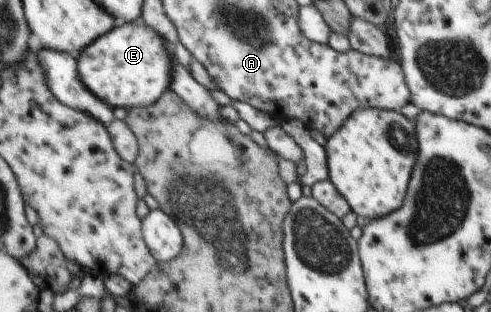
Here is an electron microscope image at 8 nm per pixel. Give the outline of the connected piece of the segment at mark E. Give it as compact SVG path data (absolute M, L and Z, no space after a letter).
M140 20L118 23L87 46L76 60L82 82L113 107L129 110L150 106L170 90L173 58L159 32Z

